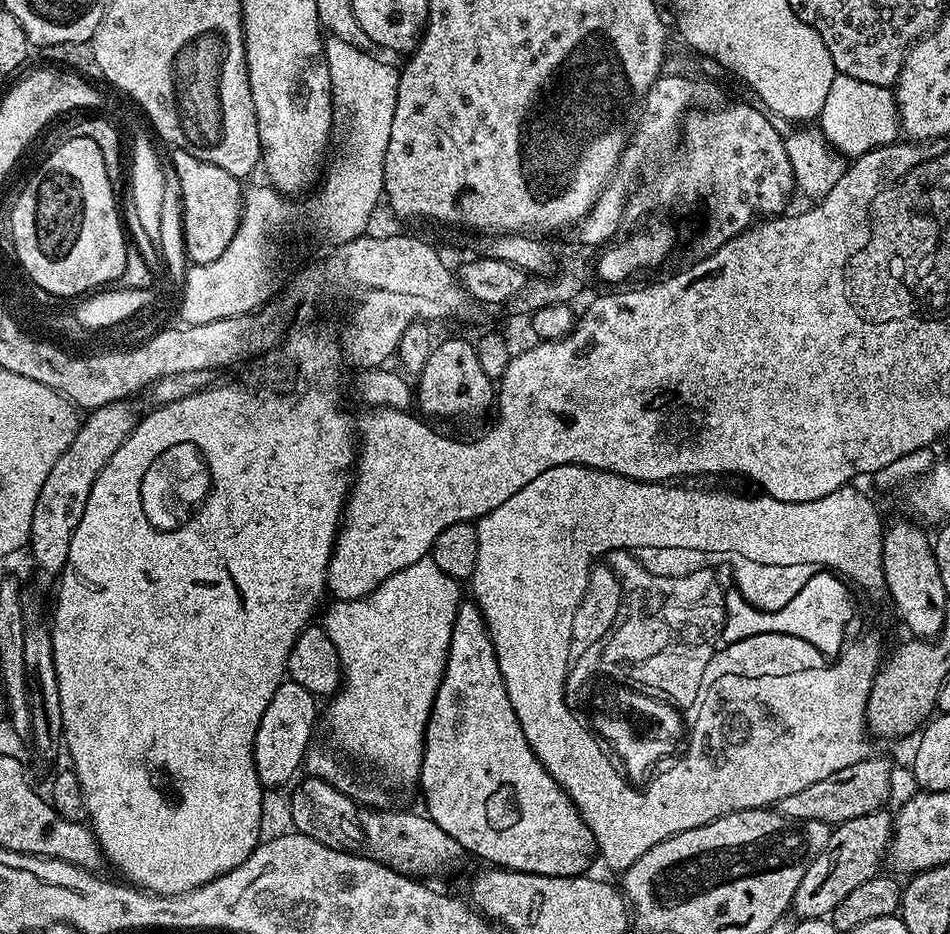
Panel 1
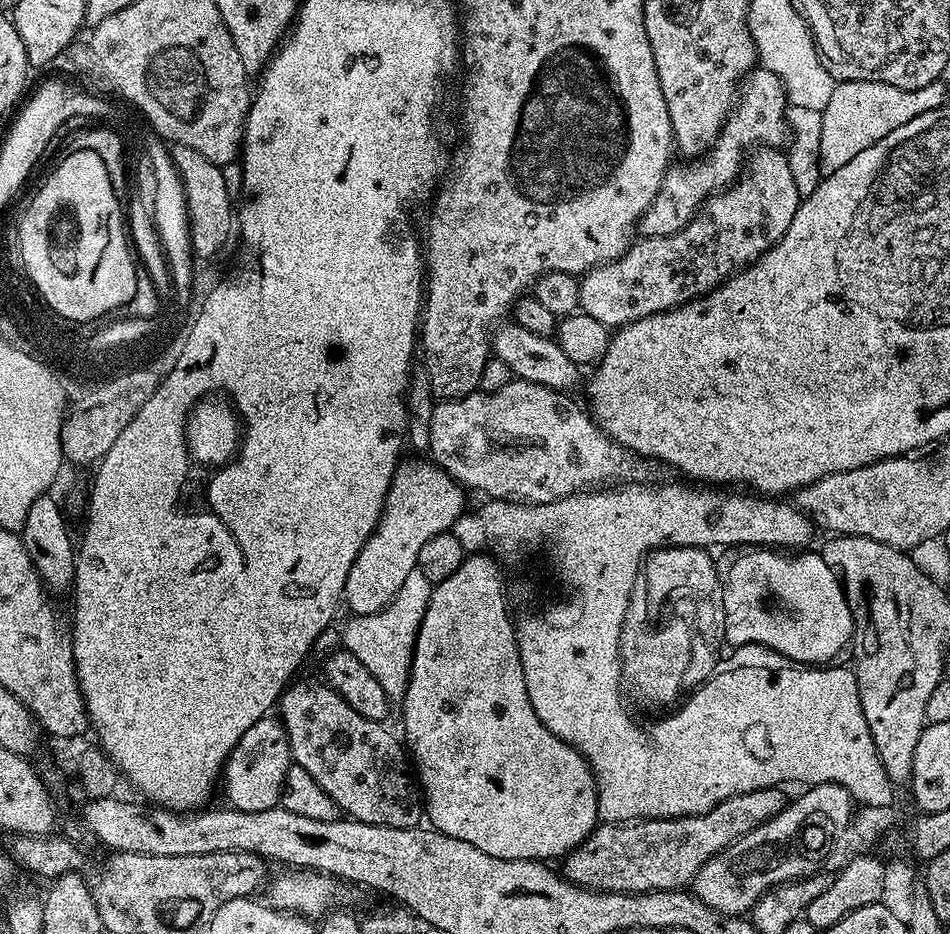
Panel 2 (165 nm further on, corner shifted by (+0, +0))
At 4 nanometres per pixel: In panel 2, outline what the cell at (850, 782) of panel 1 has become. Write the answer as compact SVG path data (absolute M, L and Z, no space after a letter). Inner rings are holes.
M783 787L763 788L723 800L709 812L678 816L675 820L638 820L627 824L601 823L588 837L563 857L562 872L567 879L595 892L670 892L691 885L698 870L714 855L758 826L770 822L790 803Z

